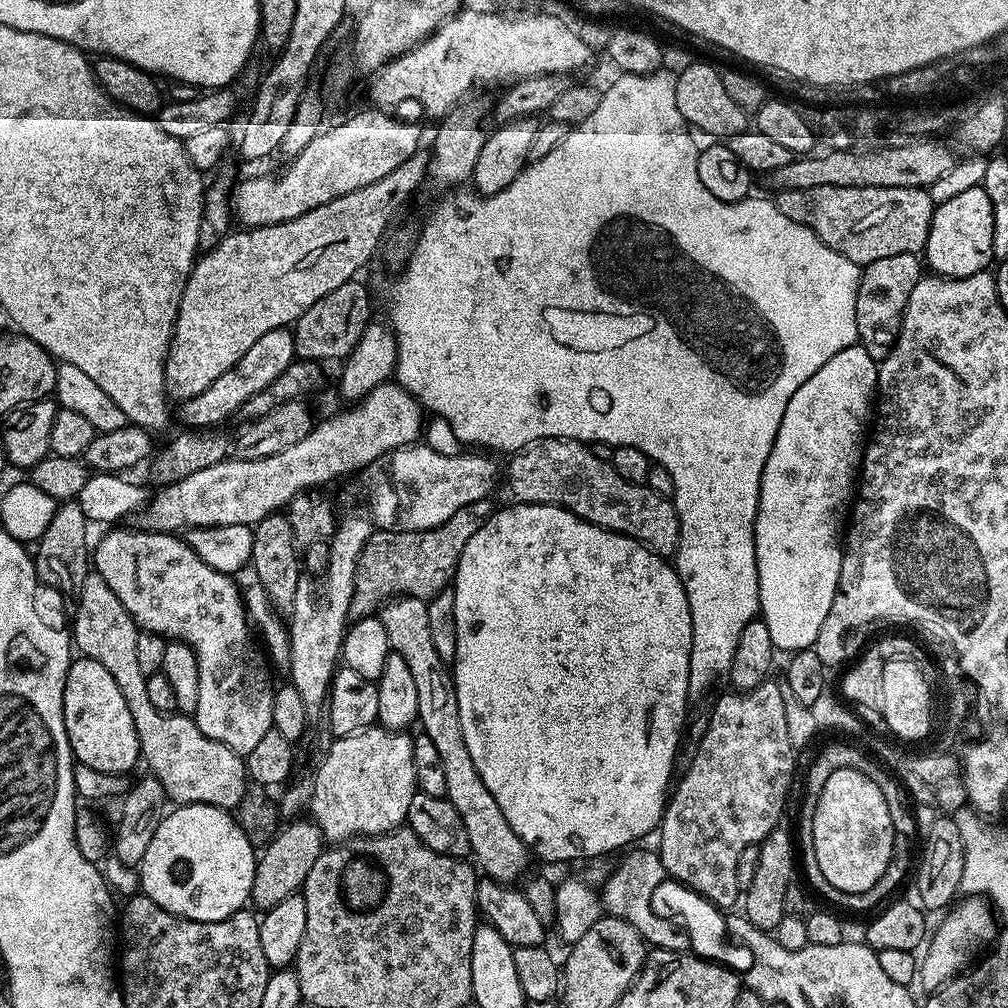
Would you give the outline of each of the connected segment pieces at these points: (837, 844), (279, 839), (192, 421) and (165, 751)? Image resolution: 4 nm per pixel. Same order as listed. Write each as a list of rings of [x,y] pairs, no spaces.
[[[843,768],[842,770],[834,770],[834,774],[830,774],[830,778],[826,778],[826,786],[822,786],[822,794],[818,798],[818,806],[814,810],[814,854],[818,854],[818,867],[822,870],[822,878],[826,878],[829,889],[837,892],[865,892],[870,890],[870,886],[874,886],[874,882],[878,882],[878,878],[882,878],[882,874],[886,874],[886,866],[892,860],[894,838],[897,835],[897,825],[890,818],[890,806],[886,806],[886,798],[882,798],[882,790],[878,790],[878,786],[874,786],[874,782],[870,782],[866,773],[853,768]]]
[[[296,818],[285,823],[259,853],[250,900],[253,905],[256,903],[260,910],[278,906],[278,902],[282,902],[282,898],[297,895],[304,887],[306,874],[310,874],[314,862],[318,862],[320,853],[326,847],[324,835],[321,834],[316,821],[311,818],[302,819]]]
[[[275,328],[267,334],[262,334],[257,342],[246,350],[242,358],[238,360],[226,373],[219,376],[202,394],[181,400],[174,416],[184,423],[183,427],[188,430],[216,430],[221,427],[220,423],[228,419],[232,414],[237,415],[242,405],[249,401],[262,390],[268,389],[278,375],[282,374],[296,359],[296,343],[292,336],[293,331],[287,328]]]
[[[89,571],[74,608],[76,621],[70,627],[70,635],[75,647],[81,657],[106,666],[114,682],[118,682],[118,690],[122,690],[122,698],[126,698],[130,718],[134,718],[141,761],[145,765],[148,763],[147,771],[156,776],[158,782],[162,782],[165,797],[176,806],[209,804],[236,810],[250,783],[245,761],[234,750],[222,746],[222,742],[206,738],[191,715],[177,711],[163,712],[152,705],[146,694],[146,678],[138,666],[136,623],[134,618],[130,618],[126,606],[118,602],[118,594],[106,586],[106,578],[102,578],[102,574]]]

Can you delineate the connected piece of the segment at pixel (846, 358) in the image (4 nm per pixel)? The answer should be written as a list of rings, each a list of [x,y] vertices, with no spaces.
[[[858,342],[849,346],[846,350],[838,350],[830,362],[826,362],[817,372],[808,379],[790,398],[786,406],[786,414],[780,423],[780,429],[776,435],[774,446],[766,458],[764,473],[760,479],[760,504],[756,507],[756,565],[758,566],[758,586],[760,587],[760,610],[759,615],[770,629],[770,638],[774,638],[774,646],[784,654],[801,652],[803,648],[815,645],[818,638],[818,630],[822,630],[822,622],[826,622],[826,614],[830,614],[830,606],[834,602],[836,587],[840,581],[842,570],[842,558],[844,546],[842,541],[846,536],[846,521],[850,516],[850,505],[854,500],[854,485],[858,480],[858,473],[862,468],[864,450],[866,447],[866,432],[864,427],[869,427],[870,413],[874,408],[874,393],[877,391],[876,374],[878,362],[866,354],[866,350]]]

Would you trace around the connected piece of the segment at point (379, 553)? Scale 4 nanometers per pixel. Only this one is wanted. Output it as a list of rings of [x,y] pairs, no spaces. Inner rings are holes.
[[[491,499],[479,500],[474,502],[470,506],[466,506],[462,510],[458,510],[458,514],[454,514],[450,518],[446,518],[446,522],[442,522],[442,526],[437,528],[431,528],[425,532],[398,532],[395,530],[373,530],[370,534],[370,538],[366,542],[366,546],[362,546],[360,551],[360,557],[358,558],[358,570],[354,574],[354,598],[350,598],[350,610],[348,611],[349,617],[352,620],[361,620],[363,616],[374,616],[379,613],[383,604],[388,603],[390,597],[395,594],[396,596],[413,596],[414,598],[422,598],[423,600],[433,600],[437,594],[441,592],[443,588],[449,587],[453,583],[456,567],[458,562],[462,558],[462,550],[466,550],[466,542],[470,542],[470,538],[474,538],[474,534],[478,534],[478,530],[484,525],[485,520],[492,515],[494,511],[494,505]]]

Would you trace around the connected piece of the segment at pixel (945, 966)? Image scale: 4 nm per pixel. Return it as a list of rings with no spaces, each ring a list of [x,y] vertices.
[[[968,896],[962,900],[947,913],[949,916],[937,926],[936,933],[934,928],[926,944],[928,953],[919,961],[918,980],[921,985],[924,983],[928,990],[941,988],[955,976],[960,975],[995,941],[998,935],[997,913],[985,897]]]

